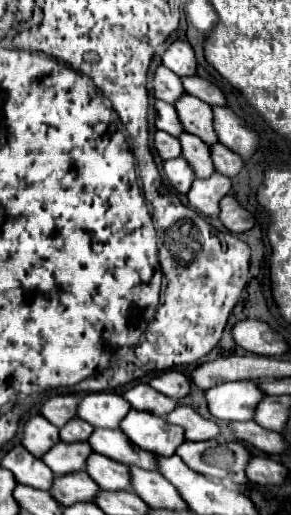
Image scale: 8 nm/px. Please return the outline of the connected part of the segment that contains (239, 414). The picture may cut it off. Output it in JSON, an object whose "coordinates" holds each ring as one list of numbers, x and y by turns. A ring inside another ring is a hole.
{"coordinates":[[225,382,205,392,209,412,219,420,251,420,253,406,263,398,261,390,255,390,255,382]]}

